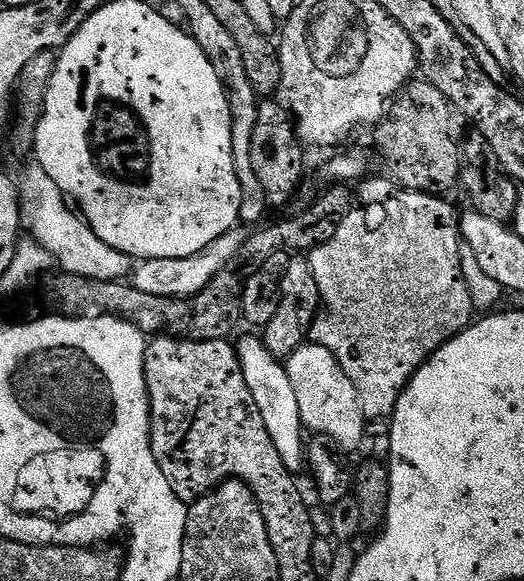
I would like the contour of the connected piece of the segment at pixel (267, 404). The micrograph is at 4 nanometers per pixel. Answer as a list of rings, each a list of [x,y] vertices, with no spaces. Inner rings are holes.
[[[260,336],[245,337],[236,342],[237,358],[243,367],[243,377],[247,379],[247,387],[251,387],[251,395],[255,395],[255,403],[263,415],[263,423],[267,423],[267,433],[279,451],[279,459],[295,475],[300,474],[307,465],[307,441],[301,438],[303,426],[299,415],[299,399],[295,399],[295,387],[291,387],[291,379],[287,375],[284,364],[265,346]]]

